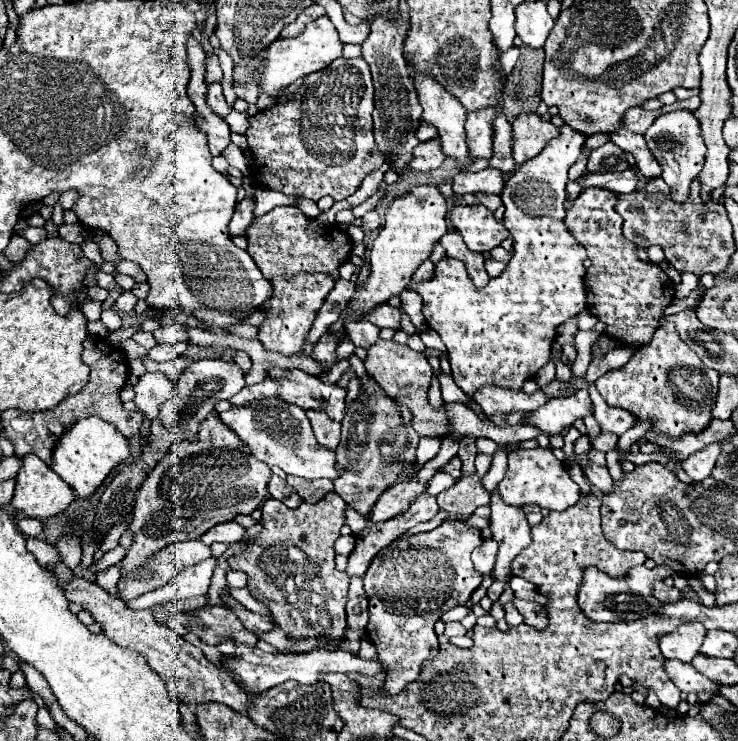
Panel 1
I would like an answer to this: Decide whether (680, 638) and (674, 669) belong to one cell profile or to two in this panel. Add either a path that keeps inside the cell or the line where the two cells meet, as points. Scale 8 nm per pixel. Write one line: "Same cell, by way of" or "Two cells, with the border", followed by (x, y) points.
Two cells, with the border (665, 659), (676, 659), (680, 660), (681, 663), (692, 663)

